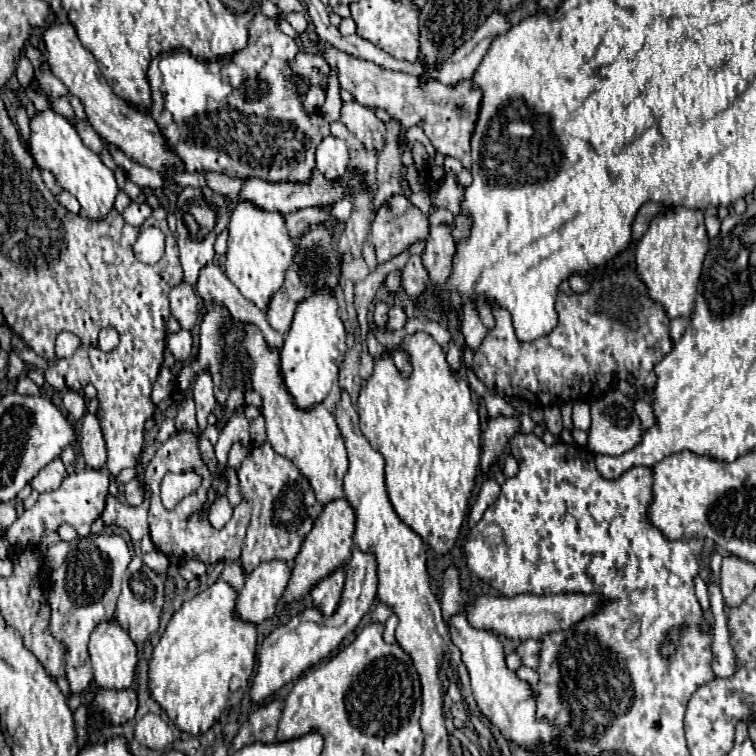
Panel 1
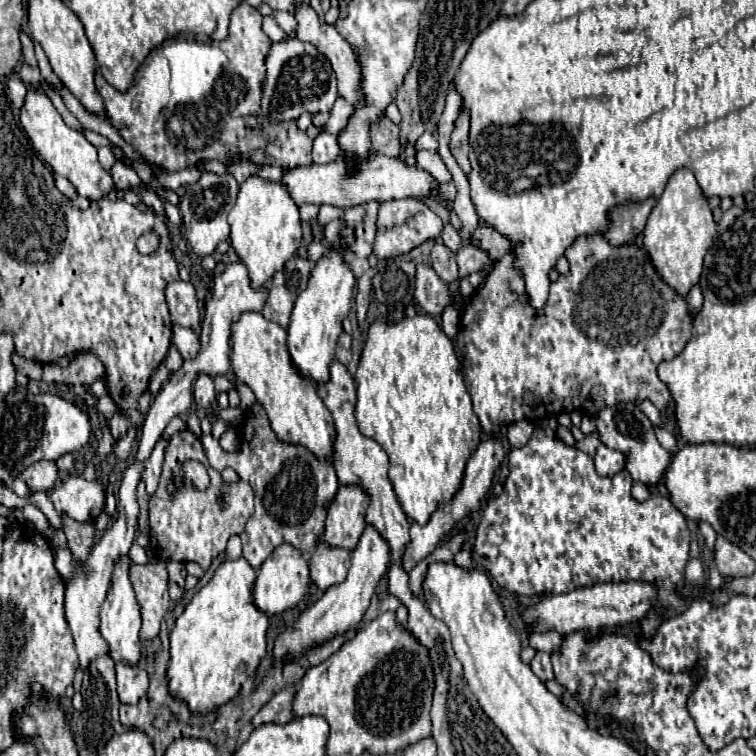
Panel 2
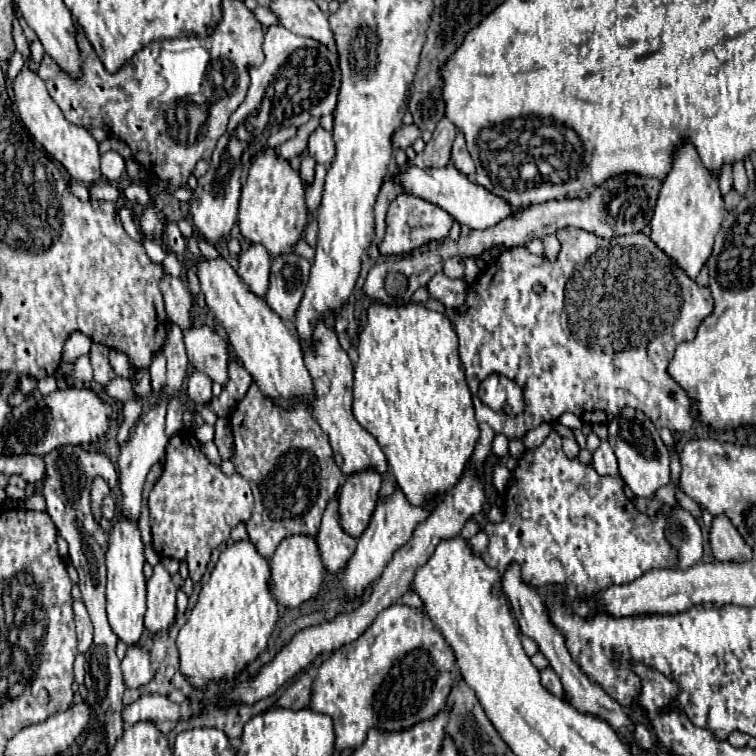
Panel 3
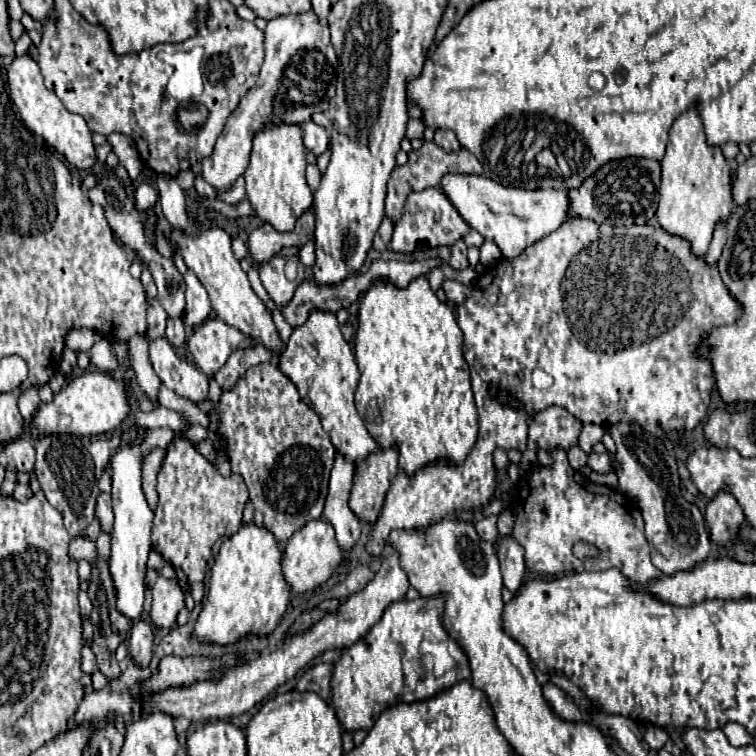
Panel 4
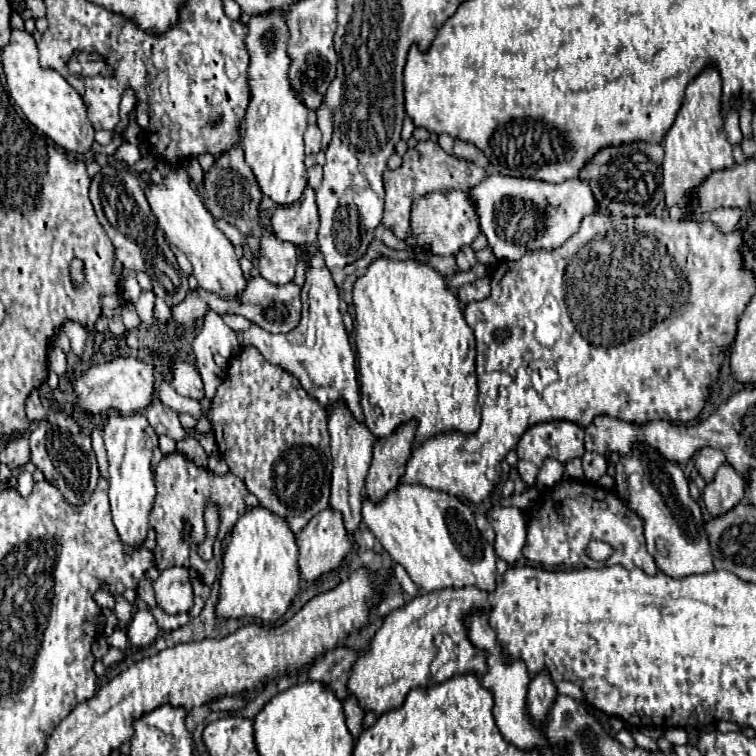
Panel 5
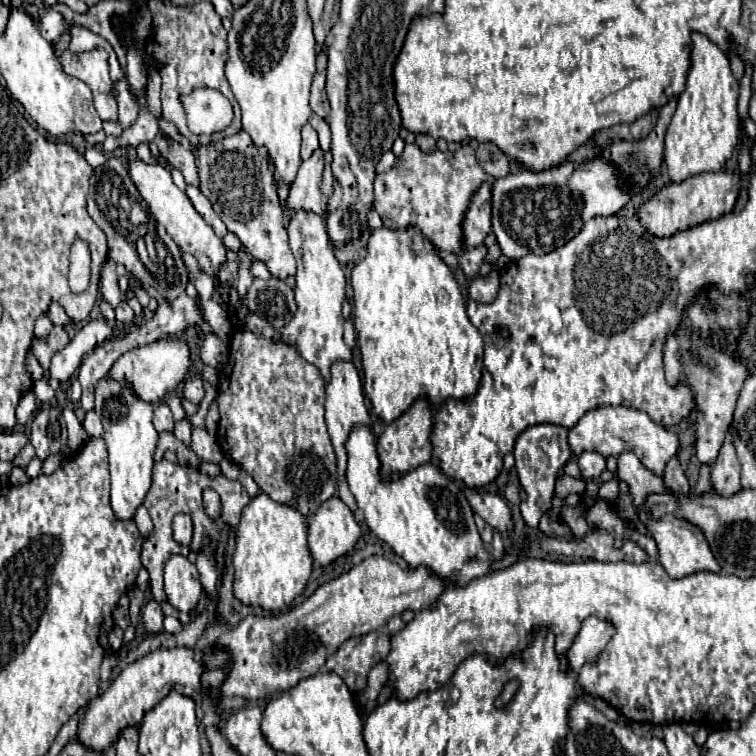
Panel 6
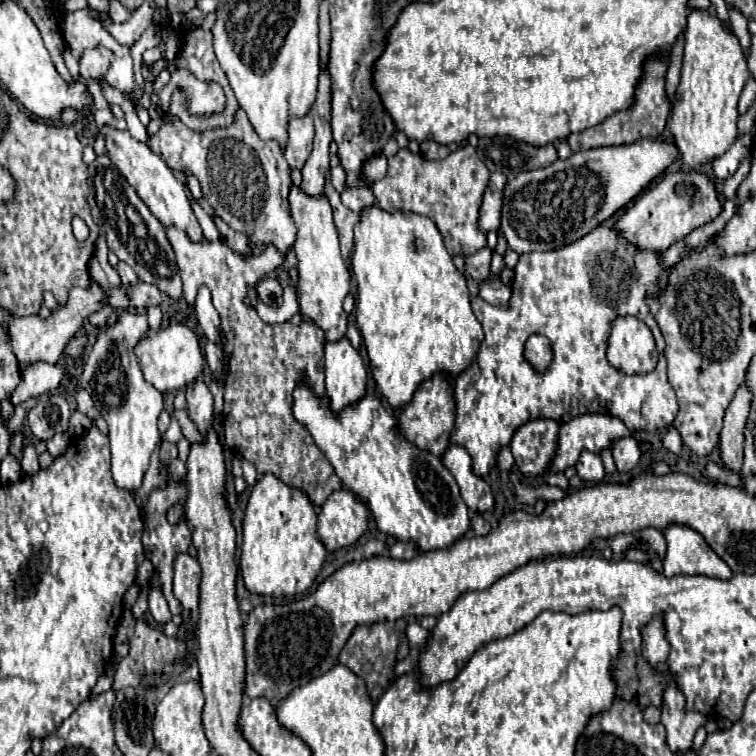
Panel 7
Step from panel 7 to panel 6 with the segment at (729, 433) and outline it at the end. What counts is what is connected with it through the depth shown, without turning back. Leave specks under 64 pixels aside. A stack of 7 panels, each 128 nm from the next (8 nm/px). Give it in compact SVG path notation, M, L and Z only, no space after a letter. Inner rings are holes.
M726 436L724 446L720 448L718 462L712 466L712 490L724 498L734 496L742 490L740 484L740 462L736 458L736 452L732 448L732 436Z

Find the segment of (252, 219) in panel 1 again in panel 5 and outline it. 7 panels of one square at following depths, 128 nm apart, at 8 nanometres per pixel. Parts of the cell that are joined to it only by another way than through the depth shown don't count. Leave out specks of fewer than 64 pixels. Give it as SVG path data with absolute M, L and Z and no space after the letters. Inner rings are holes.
M270 12L266 16L254 16L248 22L248 54L250 54L250 104L244 116L244 132L242 132L242 148L244 148L244 158L250 170L254 172L260 192L270 198L276 206L292 206L298 202L304 194L306 188L306 164L304 164L304 130L306 130L306 118L308 118L308 108L300 104L296 94L290 88L288 82L288 56L284 52L288 32L284 28L284 12Z

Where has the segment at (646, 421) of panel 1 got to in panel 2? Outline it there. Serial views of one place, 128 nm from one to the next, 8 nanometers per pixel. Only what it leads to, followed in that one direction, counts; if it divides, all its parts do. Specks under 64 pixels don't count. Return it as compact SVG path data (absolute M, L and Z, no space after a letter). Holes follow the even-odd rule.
M654 426L654 432L656 432L656 438L658 438L658 442L670 452L670 454L674 454L676 450L678 450L678 444L676 444L676 438L668 432L668 430L664 430L664 428L660 428L660 426Z

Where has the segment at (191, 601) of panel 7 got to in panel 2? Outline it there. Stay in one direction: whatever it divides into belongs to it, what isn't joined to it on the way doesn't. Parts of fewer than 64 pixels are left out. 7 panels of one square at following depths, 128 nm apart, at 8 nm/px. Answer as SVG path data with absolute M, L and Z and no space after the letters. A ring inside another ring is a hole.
M164 562L158 564L130 564L130 582L142 612L140 638L152 640L160 632L160 622L168 612L168 572Z

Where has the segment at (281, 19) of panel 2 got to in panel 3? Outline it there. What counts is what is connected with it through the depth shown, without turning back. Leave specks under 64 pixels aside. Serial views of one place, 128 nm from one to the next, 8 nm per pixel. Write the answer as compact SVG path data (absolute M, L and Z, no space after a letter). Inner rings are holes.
M258 6L256 10L254 10L254 16L260 20L260 24L264 24L264 26L280 26L280 20L278 20L278 16L270 10L270 8L264 8L264 6Z

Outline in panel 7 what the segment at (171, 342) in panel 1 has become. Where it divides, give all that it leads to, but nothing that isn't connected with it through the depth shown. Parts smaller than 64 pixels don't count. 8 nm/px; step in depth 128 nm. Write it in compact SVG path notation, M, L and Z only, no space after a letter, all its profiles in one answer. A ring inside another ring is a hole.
M292 188L290 216L298 228L294 250L298 260L298 300L302 314L324 332L326 342L338 342L346 334L346 314L342 310L342 302L350 292L350 274L346 262L340 256L338 232L332 222L332 208L326 196L322 196L320 200L312 200L310 196L304 196L300 188Z

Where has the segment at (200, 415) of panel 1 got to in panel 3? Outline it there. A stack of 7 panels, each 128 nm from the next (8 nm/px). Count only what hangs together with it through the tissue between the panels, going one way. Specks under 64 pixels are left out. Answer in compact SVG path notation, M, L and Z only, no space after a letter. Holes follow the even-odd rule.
M192 372L186 382L186 394L196 404L208 404L212 400L212 380L204 376L202 372Z

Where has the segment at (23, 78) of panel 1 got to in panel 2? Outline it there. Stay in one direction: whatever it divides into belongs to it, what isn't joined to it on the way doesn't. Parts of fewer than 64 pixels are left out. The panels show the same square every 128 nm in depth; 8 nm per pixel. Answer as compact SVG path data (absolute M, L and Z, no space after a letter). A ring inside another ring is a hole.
M20 32L20 42L22 42L22 58L24 58L24 64L36 68L38 62L36 62L36 56L34 56L34 44L32 44L30 36L24 34L24 32Z

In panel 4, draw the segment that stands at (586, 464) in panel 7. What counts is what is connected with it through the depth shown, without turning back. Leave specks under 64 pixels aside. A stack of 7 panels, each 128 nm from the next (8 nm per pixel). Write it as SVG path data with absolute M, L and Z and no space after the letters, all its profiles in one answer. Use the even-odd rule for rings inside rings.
M602 452L602 454L590 454L590 456L588 456L588 466L590 466L594 472L600 472L600 474L612 472L612 460L610 460L610 452Z

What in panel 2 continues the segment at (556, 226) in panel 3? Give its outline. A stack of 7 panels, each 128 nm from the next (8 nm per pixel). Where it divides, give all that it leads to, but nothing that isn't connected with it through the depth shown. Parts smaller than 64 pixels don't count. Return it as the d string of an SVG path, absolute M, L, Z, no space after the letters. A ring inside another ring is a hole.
M648 198L644 202L624 204L624 206L616 208L612 212L612 224L610 224L608 232L604 234L604 238L612 246L622 246L622 244L636 240L636 236L642 234L644 224L646 224L654 204L656 204L656 198ZM444 224L442 242L448 244L448 248L452 248L452 252L456 252L456 248L460 248L460 236L452 224ZM486 224L478 226L476 242L484 252L488 252L488 256L492 256L492 260L500 260L510 248L508 240L504 240L504 236L500 236L498 232L492 232L492 228L488 228Z

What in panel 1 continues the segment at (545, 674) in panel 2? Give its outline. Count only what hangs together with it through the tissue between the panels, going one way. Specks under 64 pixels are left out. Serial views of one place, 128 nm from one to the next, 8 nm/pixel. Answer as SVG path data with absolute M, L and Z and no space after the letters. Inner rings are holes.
M524 640L524 642L520 642L520 646L516 648L516 654L520 656L522 666L536 668L536 664L538 664L538 650L540 650L540 640Z

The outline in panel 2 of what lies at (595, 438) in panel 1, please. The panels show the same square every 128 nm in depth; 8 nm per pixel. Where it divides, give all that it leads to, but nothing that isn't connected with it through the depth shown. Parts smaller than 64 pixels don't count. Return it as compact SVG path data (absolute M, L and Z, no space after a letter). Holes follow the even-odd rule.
M620 402L616 406L606 406L598 412L594 418L596 432L600 436L600 442L608 446L610 450L624 452L628 456L628 472L632 472L632 478L644 484L658 484L664 470L670 464L670 454L660 446L660 442L654 436L652 422L644 416L642 410L638 410L632 402Z

